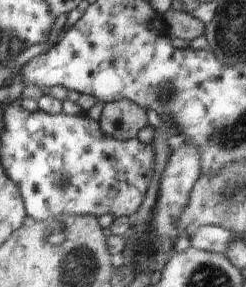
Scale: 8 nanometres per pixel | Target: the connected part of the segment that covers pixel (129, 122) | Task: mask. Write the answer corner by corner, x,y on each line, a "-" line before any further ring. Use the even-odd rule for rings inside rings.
126,98
105,100
98,123
104,134
129,140
136,138
140,129
148,124
147,111

